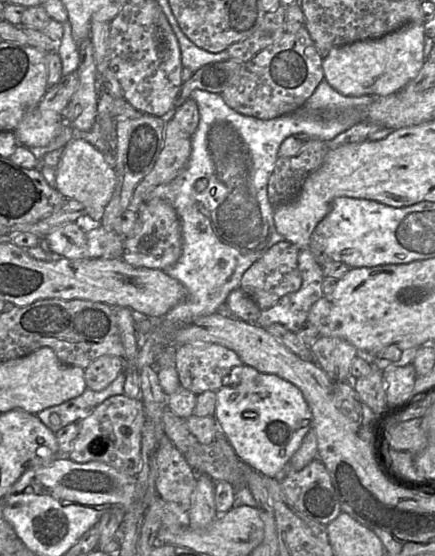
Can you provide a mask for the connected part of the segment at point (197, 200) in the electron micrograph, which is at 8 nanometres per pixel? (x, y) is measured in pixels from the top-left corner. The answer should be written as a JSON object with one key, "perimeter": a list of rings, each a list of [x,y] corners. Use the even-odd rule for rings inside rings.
{"perimeter":[[[323,79],[321,83],[316,88],[315,92],[309,99],[305,102],[305,104],[299,108],[298,110],[289,113],[287,115],[280,116],[278,118],[270,119],[270,120],[261,120],[254,117],[248,117],[242,115],[232,108],[230,108],[221,95],[216,93],[211,93],[202,90],[194,90],[189,99],[194,100],[197,103],[198,111],[199,111],[199,123],[195,133],[191,136],[191,155],[189,161],[184,168],[184,170],[171,182],[161,184],[150,189],[144,198],[144,204],[148,203],[152,199],[161,199],[168,202],[176,211],[180,226],[181,226],[181,235],[182,235],[182,252],[179,259],[172,265],[165,268],[163,271],[169,275],[170,277],[178,280],[186,289],[186,298],[170,309],[165,315],[165,322],[161,324],[188,324],[193,322],[199,317],[214,313],[216,311],[221,311],[224,308],[225,301],[227,296],[231,291],[238,288],[240,285],[241,278],[245,271],[257,260],[259,259],[271,246],[274,244],[283,241],[284,238],[281,234],[279,234],[275,228],[274,224],[274,206],[268,199],[267,195],[267,186],[268,180],[271,176],[274,167],[276,165],[278,159],[278,150],[281,143],[296,134],[305,133],[312,137],[313,139],[318,139],[321,141],[327,142],[329,149],[337,148],[338,146],[346,143],[359,143],[368,140],[368,136],[371,133],[374,133],[380,126],[375,125],[374,123],[369,123],[363,121],[363,110],[367,108],[376,97],[385,97],[385,96],[371,96],[371,95],[363,95],[363,96],[346,96],[339,93],[333,87],[329,85],[326,79]]]}

